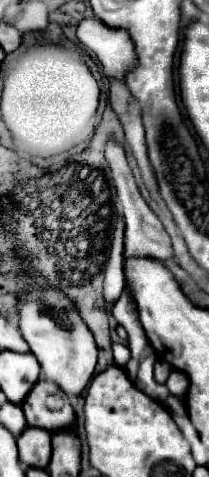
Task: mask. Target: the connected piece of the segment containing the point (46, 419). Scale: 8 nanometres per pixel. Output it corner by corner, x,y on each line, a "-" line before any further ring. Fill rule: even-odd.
39,379
23,399
21,409
31,427
57,431
75,425
75,413
69,397
53,381

